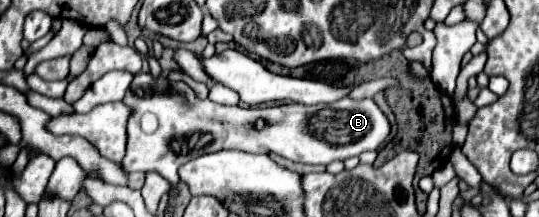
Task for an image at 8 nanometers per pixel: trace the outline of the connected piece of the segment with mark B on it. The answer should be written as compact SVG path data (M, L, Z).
M150 73L134 75L130 89L126 91L124 103L132 109L128 121L128 147L126 157L122 161L122 169L126 173L134 171L158 171L162 177L170 181L176 189L178 167L196 159L206 153L222 151L222 149L240 149L246 153L278 153L296 163L310 163L310 165L328 165L332 161L344 161L348 157L358 157L364 151L380 151L390 141L390 121L380 111L372 97L368 99L352 99L344 97L332 105L302 105L302 103L284 103L266 109L242 109L242 107L224 107L212 101L198 101L194 91L178 81L168 81L166 73L156 81Z

